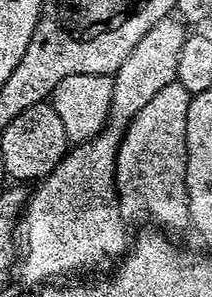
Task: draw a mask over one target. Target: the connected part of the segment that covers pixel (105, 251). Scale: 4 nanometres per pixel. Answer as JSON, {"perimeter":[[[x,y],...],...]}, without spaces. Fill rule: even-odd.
{"perimeter":[[[170,16],[164,18],[159,24],[155,24],[155,28],[151,28],[151,32],[147,32],[147,36],[143,36],[143,40],[139,40],[139,44],[135,44],[131,56],[127,56],[127,60],[123,60],[123,64],[117,69],[117,73],[112,75],[113,95],[109,98],[109,123],[102,125],[98,129],[97,135],[87,139],[86,142],[76,143],[72,148],[66,150],[63,160],[59,160],[59,164],[55,164],[55,168],[46,178],[40,179],[36,183],[37,191],[28,195],[25,203],[25,209],[19,219],[20,233],[25,233],[25,266],[37,278],[45,278],[41,280],[57,280],[60,274],[77,274],[80,270],[105,270],[108,271],[126,253],[127,241],[125,242],[125,222],[123,211],[121,208],[121,199],[117,196],[117,153],[121,151],[121,140],[126,130],[133,123],[133,117],[143,108],[147,108],[147,104],[151,104],[151,100],[155,100],[155,96],[159,92],[163,92],[163,88],[167,88],[170,84],[177,81],[177,68],[179,66],[179,52],[183,52],[183,44],[187,37],[187,30],[184,25],[176,17]]]}

